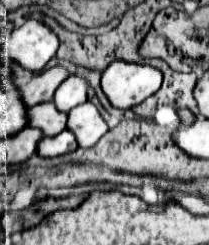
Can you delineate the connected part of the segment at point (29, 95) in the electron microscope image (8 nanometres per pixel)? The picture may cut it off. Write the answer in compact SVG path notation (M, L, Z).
M53 67L53 69L45 69L33 75L33 79L27 85L21 85L21 97L25 99L25 105L33 107L39 103L47 103L53 101L53 93L55 89L67 79L67 71L63 67Z

